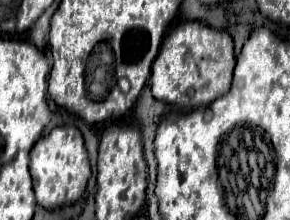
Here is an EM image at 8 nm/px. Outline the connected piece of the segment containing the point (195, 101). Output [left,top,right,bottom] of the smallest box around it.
[150,21,234,111]

